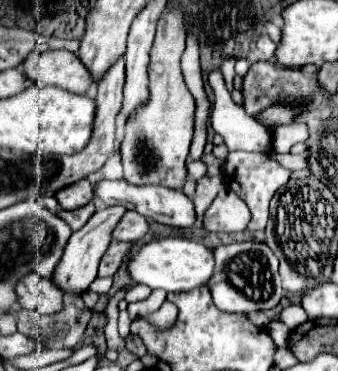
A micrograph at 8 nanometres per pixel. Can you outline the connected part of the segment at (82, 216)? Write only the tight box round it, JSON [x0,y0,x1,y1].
[56,202,94,232]

